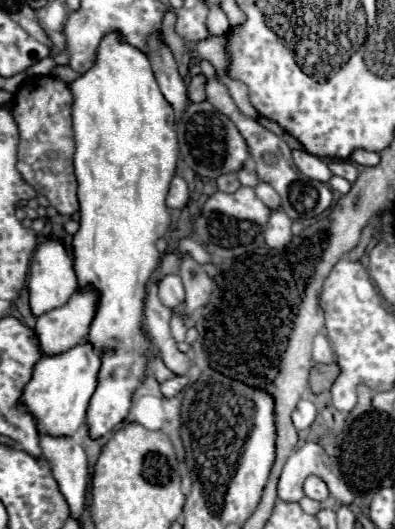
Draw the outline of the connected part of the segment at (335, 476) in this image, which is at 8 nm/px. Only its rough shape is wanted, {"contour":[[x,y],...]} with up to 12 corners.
{"contour":[[316,442],[288,458],[278,498],[298,502],[304,480],[320,476],[342,506],[354,502],[340,470]]}

